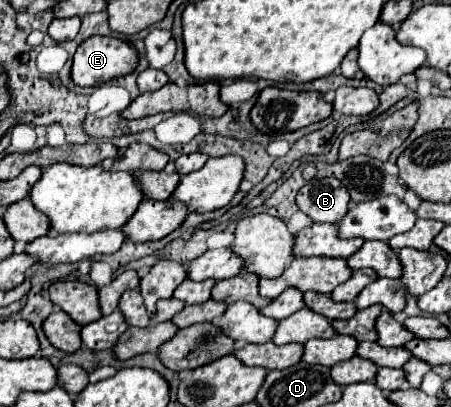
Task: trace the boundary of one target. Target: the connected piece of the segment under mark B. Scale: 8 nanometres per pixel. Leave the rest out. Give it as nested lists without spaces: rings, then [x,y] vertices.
[[[336,178],[310,180],[296,196],[298,208],[310,216],[314,222],[338,224],[348,212],[350,194],[342,188],[342,182]]]

